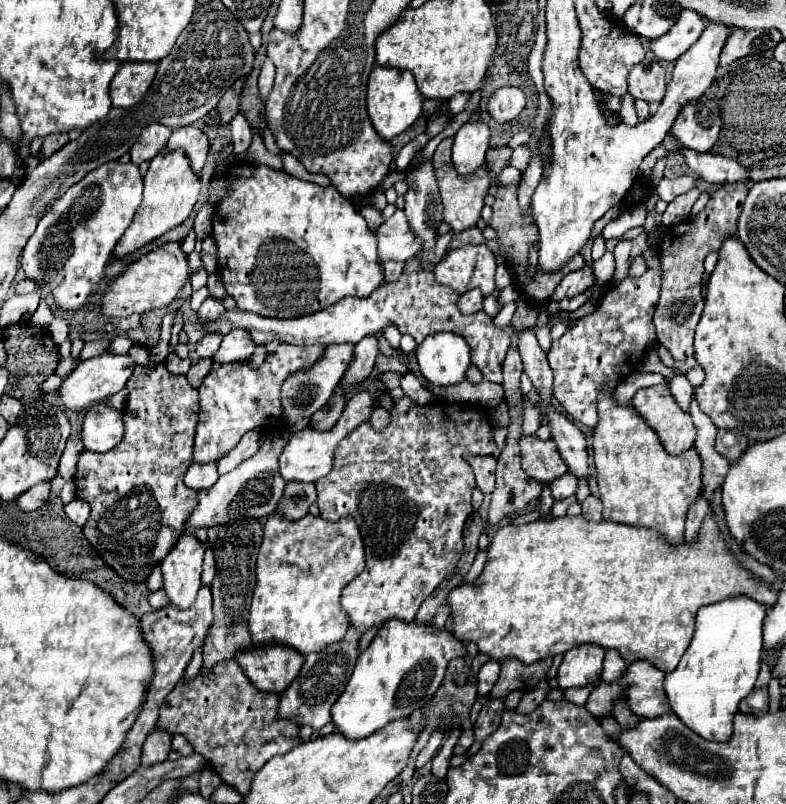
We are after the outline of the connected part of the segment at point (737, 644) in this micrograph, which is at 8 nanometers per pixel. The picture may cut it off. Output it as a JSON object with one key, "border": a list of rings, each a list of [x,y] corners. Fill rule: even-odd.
{"border":[[[744,596],[700,608],[696,632],[686,654],[678,668],[664,678],[672,712],[704,740],[728,742],[732,736],[732,718],[738,712],[738,704],[750,694],[760,672],[762,622],[766,612],[766,606]]]}

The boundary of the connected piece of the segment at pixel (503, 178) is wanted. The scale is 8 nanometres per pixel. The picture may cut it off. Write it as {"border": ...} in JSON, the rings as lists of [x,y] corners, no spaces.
{"border":[[[508,164],[502,172],[500,172],[500,184],[510,184],[510,182],[518,182],[520,180],[520,170],[516,170],[512,164]]]}

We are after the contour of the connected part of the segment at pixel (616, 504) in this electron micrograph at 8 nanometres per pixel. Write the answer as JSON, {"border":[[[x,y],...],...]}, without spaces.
{"border":[[[606,384],[598,394],[598,424],[592,434],[592,452],[600,500],[604,504],[604,518],[618,524],[656,528],[668,542],[682,542],[688,506],[702,490],[700,456],[694,448],[680,456],[668,454],[660,444],[658,434],[646,424],[632,404],[618,404],[614,390]]]}

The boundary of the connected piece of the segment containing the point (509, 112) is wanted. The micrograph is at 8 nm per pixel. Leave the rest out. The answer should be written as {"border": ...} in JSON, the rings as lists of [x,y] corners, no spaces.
{"border":[[[504,86],[498,88],[488,100],[488,112],[498,124],[512,124],[524,110],[526,96],[522,88]]]}

